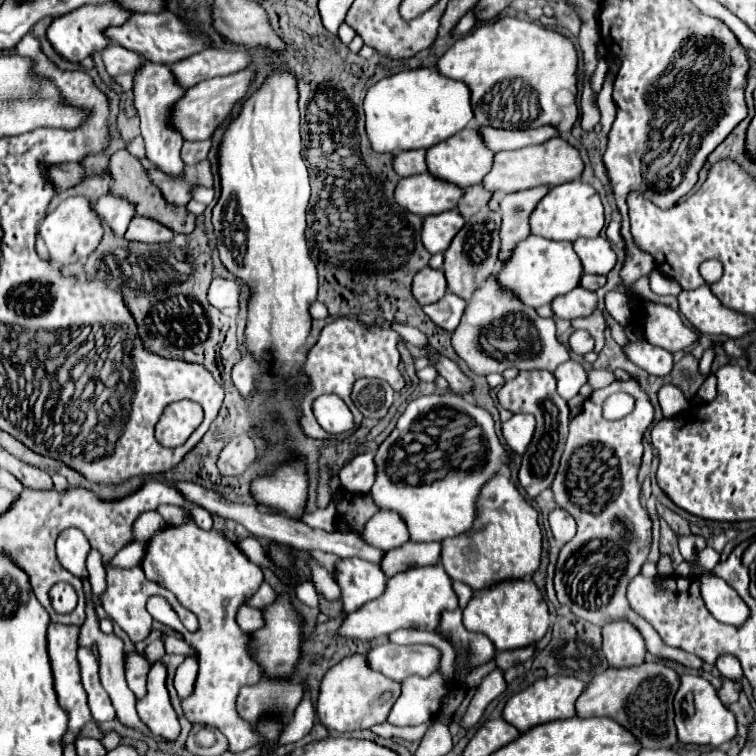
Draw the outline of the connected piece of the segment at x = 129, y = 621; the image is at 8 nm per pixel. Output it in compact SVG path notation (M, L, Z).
M106 566L106 592L104 592L104 596L100 598L100 602L102 602L104 610L106 610L106 614L108 614L114 622L118 622L118 626L130 636L130 640L132 640L134 644L138 644L140 640L144 640L152 631L153 618L148 614L146 609L146 603L150 594L160 594L160 596L164 596L164 598L172 604L172 608L176 608L176 614L180 616L180 622L182 622L188 630L194 632L194 630L198 628L196 616L194 616L190 610L182 608L182 604L176 600L176 596L174 596L172 592L168 592L166 588L162 588L162 586L154 584L154 582L148 582L146 576L144 576L144 572L142 572L140 568L130 568L130 570L120 570L120 568L118 568L118 570L112 570L112 568Z

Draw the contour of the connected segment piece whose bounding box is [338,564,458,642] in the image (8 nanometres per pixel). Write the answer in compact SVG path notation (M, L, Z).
M434 564L432 568L410 568L408 572L400 572L400 576L392 576L388 580L384 596L378 596L376 600L370 600L356 612L348 614L342 620L338 634L346 640L370 642L374 638L388 636L398 628L420 628L432 632L440 624L440 614L444 610L454 610L456 606L458 600L452 590L452 580L440 564Z

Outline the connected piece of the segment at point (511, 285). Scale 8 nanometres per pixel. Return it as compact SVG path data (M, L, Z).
M530 234L526 240L520 240L520 244L516 244L512 256L500 264L494 274L500 286L504 290L510 290L512 296L516 296L522 304L538 308L550 304L552 298L576 288L582 276L582 264L572 248L572 242L554 242Z

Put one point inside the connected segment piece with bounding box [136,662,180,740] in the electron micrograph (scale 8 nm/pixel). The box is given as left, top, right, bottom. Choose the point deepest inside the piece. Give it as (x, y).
(155, 710)

